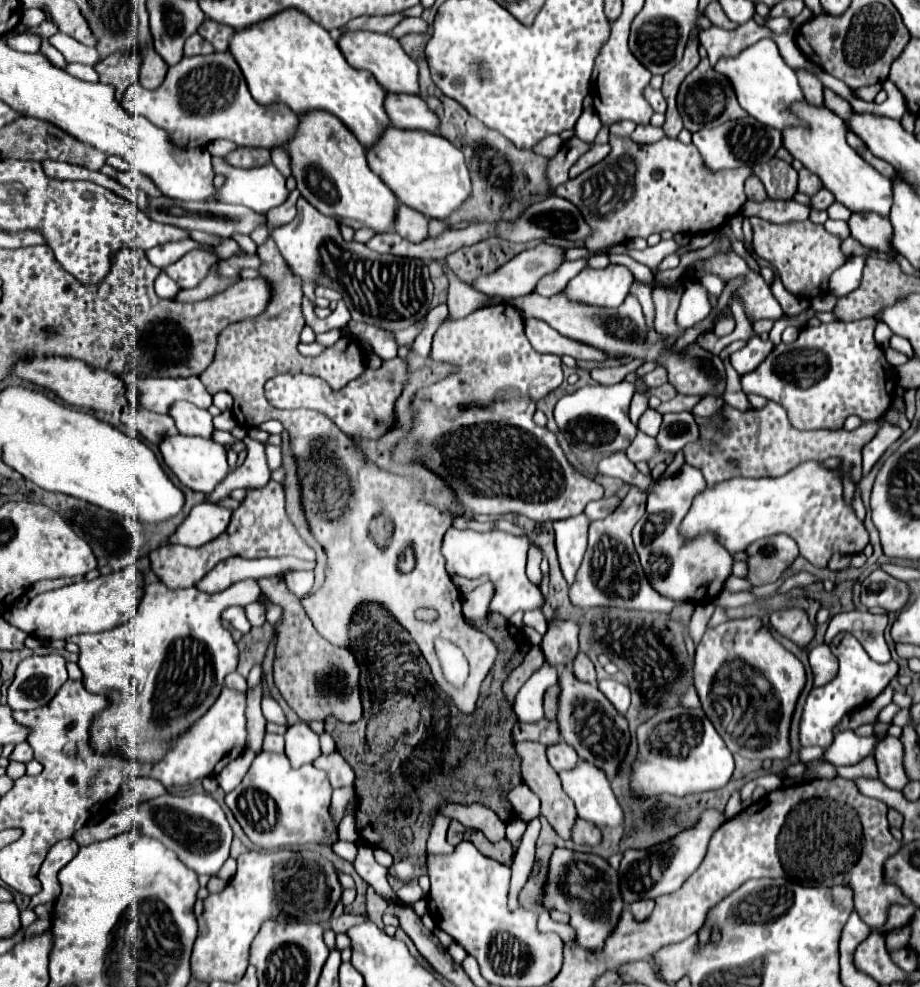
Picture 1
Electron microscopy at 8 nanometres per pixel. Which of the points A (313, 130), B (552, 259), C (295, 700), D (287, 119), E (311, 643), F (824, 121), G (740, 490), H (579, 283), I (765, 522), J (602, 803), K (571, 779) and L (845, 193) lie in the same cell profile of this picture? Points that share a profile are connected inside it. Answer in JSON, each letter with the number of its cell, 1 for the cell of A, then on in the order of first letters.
{"A":1,"B":2,"C":3,"D":4,"E":3,"F":5,"G":6,"H":7,"I":6,"J":8,"K":8,"L":5}

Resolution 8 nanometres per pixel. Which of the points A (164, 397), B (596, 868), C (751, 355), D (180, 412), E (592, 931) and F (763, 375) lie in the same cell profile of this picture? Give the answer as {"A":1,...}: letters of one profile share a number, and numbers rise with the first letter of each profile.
{"A":1,"B":2,"C":3,"D":4,"E":2,"F":5}

